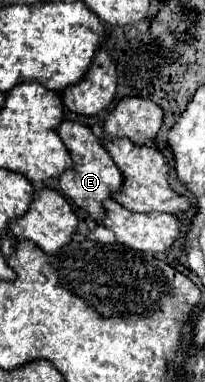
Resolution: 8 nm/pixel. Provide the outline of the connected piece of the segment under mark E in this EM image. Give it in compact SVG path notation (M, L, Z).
M62 121L56 131L58 131L60 139L64 141L64 145L68 147L68 151L72 155L72 161L74 161L74 167L60 177L60 189L68 199L72 199L92 219L100 221L102 213L106 213L106 209L102 209L102 201L112 197L124 185L122 171L114 165L112 157L106 153L104 145L92 133L90 127L82 125L82 123L76 123L76 121Z

